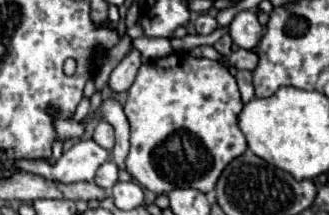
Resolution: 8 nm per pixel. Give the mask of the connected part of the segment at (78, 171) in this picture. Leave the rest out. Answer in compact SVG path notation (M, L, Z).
M81 138L75 142L57 164L49 164L47 160L19 160L19 170L39 174L49 180L59 180L65 184L71 182L89 182L95 178L97 168L109 160L109 150L95 144L93 138Z

